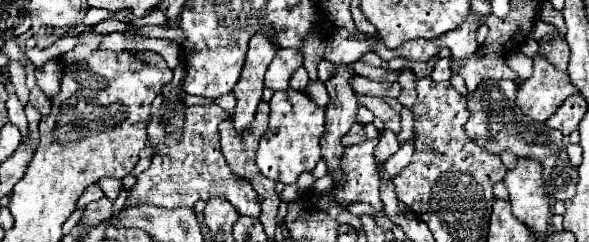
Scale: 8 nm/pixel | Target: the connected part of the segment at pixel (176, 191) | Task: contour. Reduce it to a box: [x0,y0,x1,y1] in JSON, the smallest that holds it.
[125,103,261,217]

